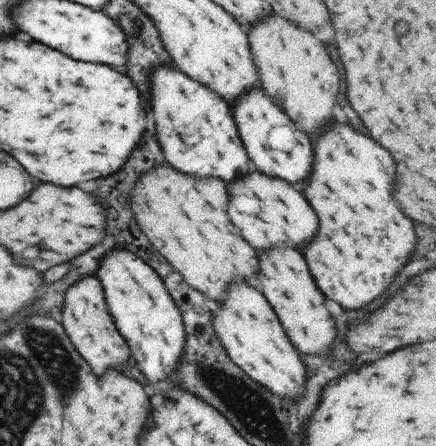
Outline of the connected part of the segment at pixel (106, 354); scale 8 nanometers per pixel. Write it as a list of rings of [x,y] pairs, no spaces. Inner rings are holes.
[[[82,276],[82,280],[74,286],[70,286],[64,294],[62,304],[62,326],[66,328],[66,334],[70,336],[76,350],[82,354],[82,358],[90,364],[92,372],[96,376],[102,376],[110,368],[124,368],[131,357],[129,346],[126,346],[125,338],[120,332],[108,312],[102,283],[97,276]]]

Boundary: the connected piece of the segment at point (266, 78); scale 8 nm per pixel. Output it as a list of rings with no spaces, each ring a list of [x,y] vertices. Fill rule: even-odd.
[[[270,16],[250,30],[250,46],[252,46],[256,68],[260,72],[260,82],[262,82],[264,92],[268,96],[272,96],[274,104],[278,104],[290,116],[290,120],[294,124],[300,124],[304,132],[314,136],[326,124],[334,122],[334,104],[338,100],[340,74],[338,74],[338,68],[334,66],[330,54],[326,52],[326,48],[310,32],[292,26],[282,16]]]

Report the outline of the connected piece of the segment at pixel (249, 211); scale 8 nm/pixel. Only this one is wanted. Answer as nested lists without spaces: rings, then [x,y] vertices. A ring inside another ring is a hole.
[[[250,172],[242,180],[230,184],[230,204],[228,204],[228,214],[234,226],[240,228],[242,238],[256,250],[264,252],[288,244],[302,250],[306,242],[312,242],[316,232],[318,232],[318,218],[314,210],[310,208],[308,200],[296,192],[290,184],[278,178],[268,178],[260,172]]]

